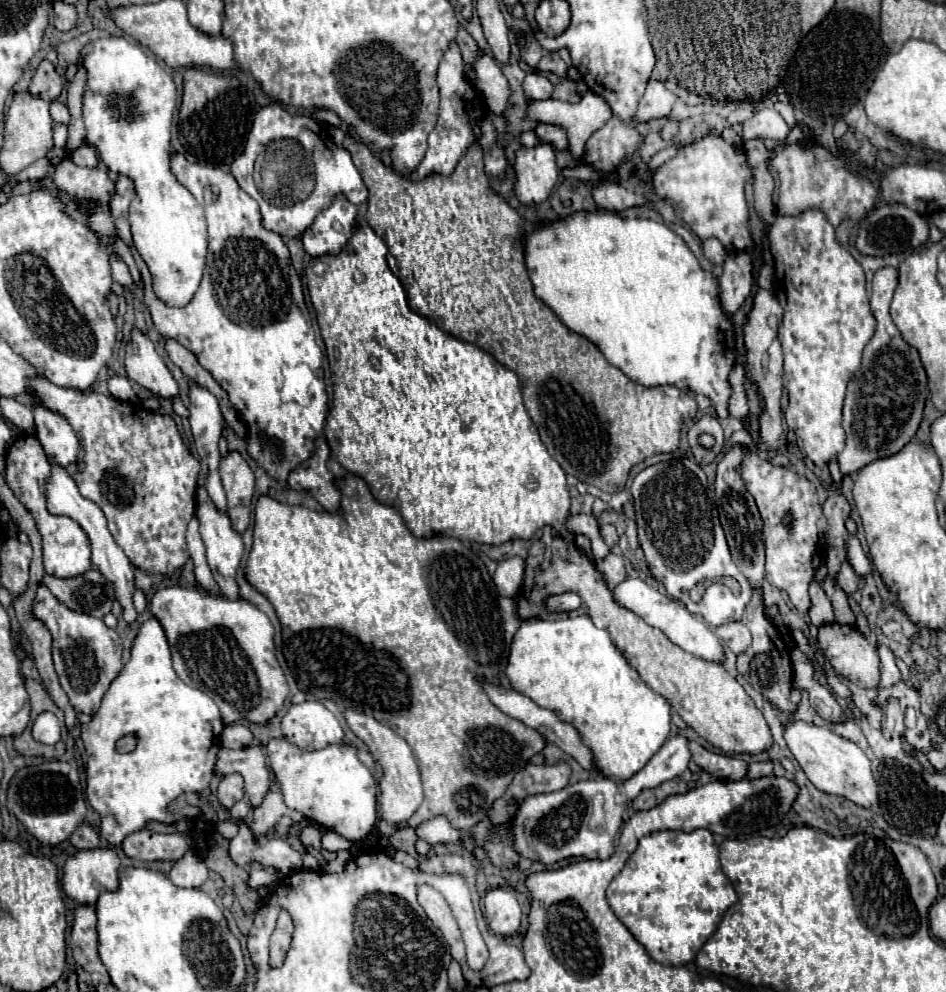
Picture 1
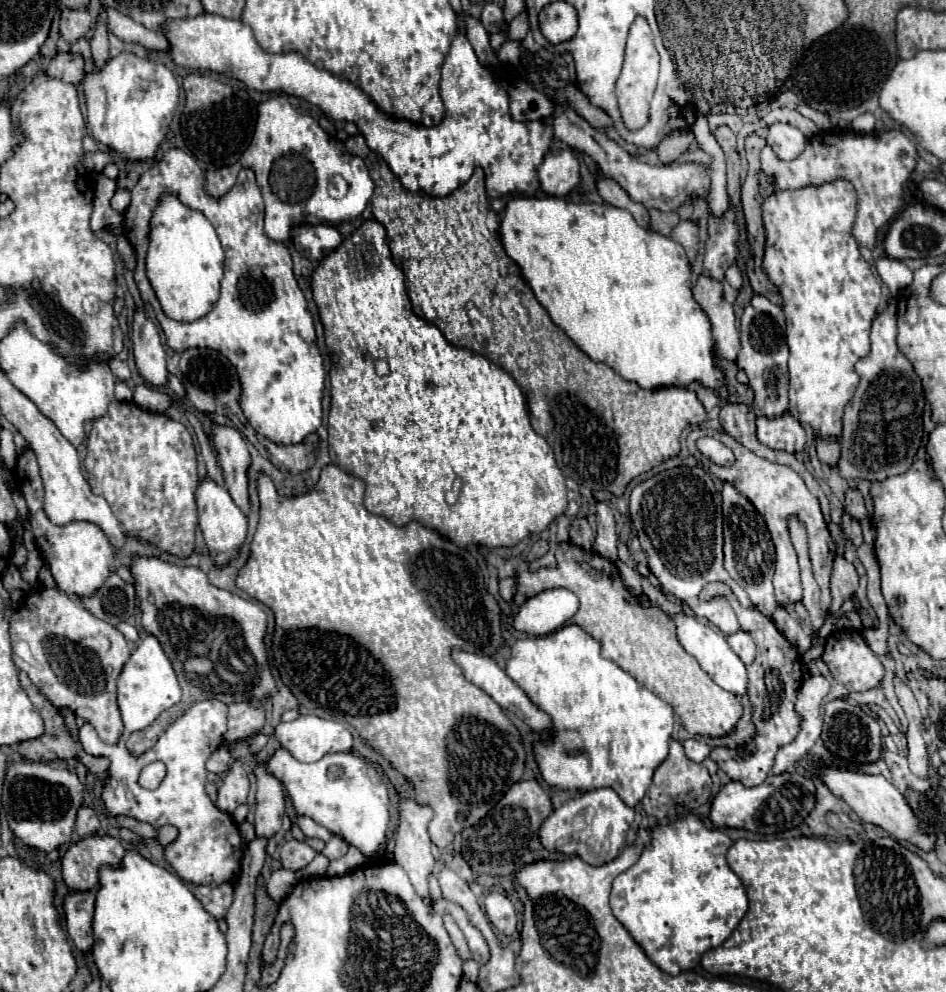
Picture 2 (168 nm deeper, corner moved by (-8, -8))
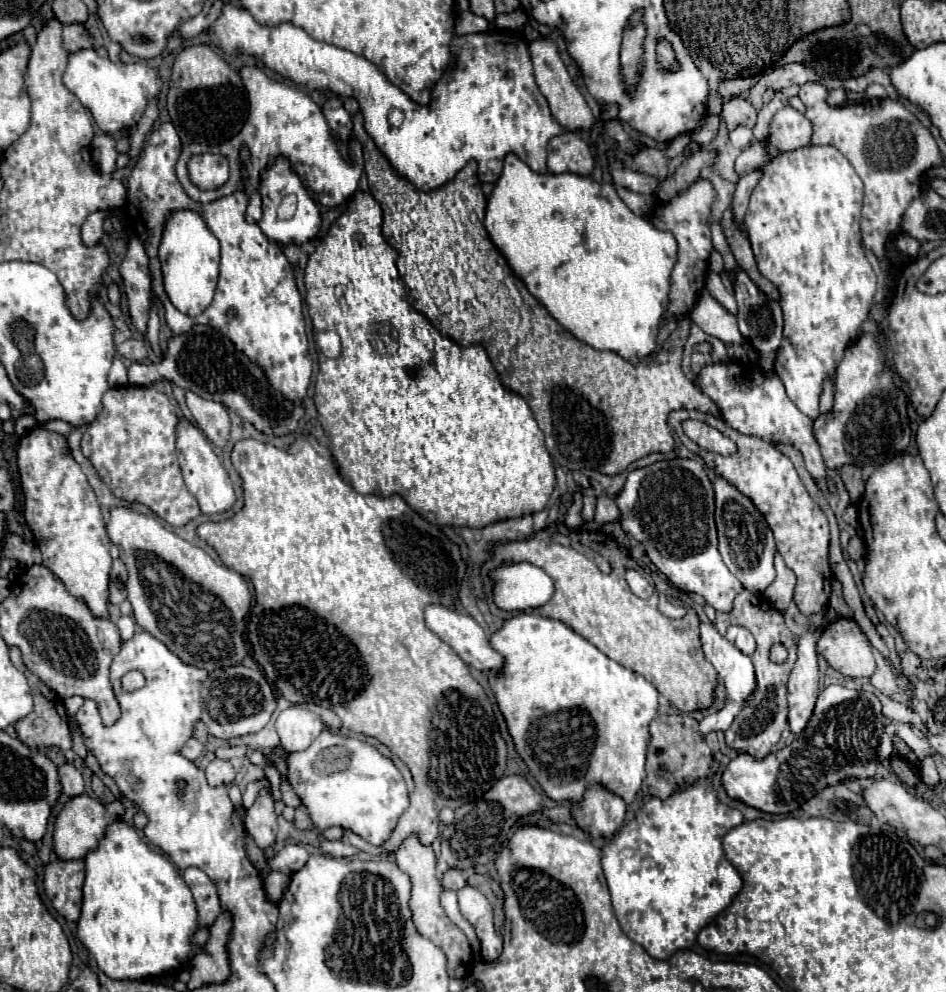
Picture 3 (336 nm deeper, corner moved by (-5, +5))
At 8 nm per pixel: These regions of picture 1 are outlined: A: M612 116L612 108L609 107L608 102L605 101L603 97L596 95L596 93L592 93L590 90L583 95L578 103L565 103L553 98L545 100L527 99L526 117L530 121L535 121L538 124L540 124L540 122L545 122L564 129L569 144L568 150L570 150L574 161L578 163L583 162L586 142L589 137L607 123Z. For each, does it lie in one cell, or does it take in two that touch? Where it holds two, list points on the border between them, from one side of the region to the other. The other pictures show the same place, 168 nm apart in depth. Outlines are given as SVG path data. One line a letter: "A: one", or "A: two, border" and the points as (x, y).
A: one

